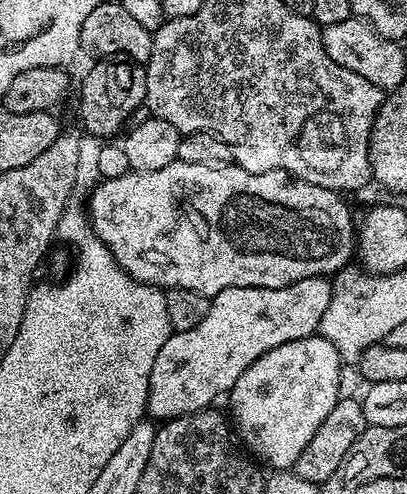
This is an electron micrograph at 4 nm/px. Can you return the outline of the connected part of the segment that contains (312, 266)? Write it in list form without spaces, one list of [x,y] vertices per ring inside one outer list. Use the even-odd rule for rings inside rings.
[[[175,159],[170,165],[152,173],[131,171],[124,174],[124,178],[102,180],[95,184],[88,196],[88,215],[90,225],[93,226],[100,242],[108,246],[108,250],[114,256],[114,262],[119,264],[133,280],[138,280],[142,284],[153,284],[154,287],[163,290],[171,288],[192,290],[202,296],[213,298],[229,288],[279,288],[309,276],[330,278],[341,272],[351,263],[356,252],[356,220],[355,217],[350,217],[350,208],[342,200],[345,199],[339,193],[324,186],[316,186],[312,182],[304,182],[299,176],[291,176],[289,172],[272,170],[264,174],[252,174],[233,162],[218,166],[192,166],[192,162]]]

